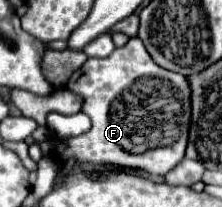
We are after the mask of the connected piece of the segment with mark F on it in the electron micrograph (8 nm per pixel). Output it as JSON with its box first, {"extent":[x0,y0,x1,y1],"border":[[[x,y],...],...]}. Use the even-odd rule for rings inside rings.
{"extent":[52,38,190,176],"border":[[[130,38],[122,48],[116,48],[108,58],[88,58],[68,80],[68,90],[80,94],[82,112],[92,120],[92,128],[80,136],[70,136],[64,140],[52,140],[52,158],[56,162],[68,162],[70,158],[90,164],[100,170],[144,170],[148,174],[164,176],[182,158],[188,142],[190,126],[190,88],[182,74],[164,70],[152,62],[146,54],[140,38]]]}

